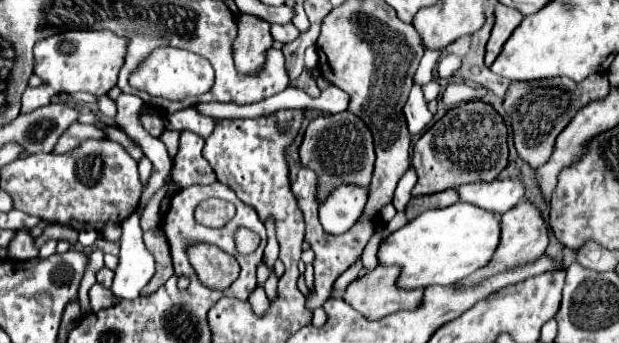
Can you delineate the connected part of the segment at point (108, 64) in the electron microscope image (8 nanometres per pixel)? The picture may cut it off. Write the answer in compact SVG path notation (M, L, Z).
M65 31L51 35L35 45L35 75L44 80L44 85L28 87L23 93L20 113L30 113L37 107L50 103L53 95L74 94L87 91L93 95L105 95L117 85L119 69L123 67L129 39L119 37L113 31Z

